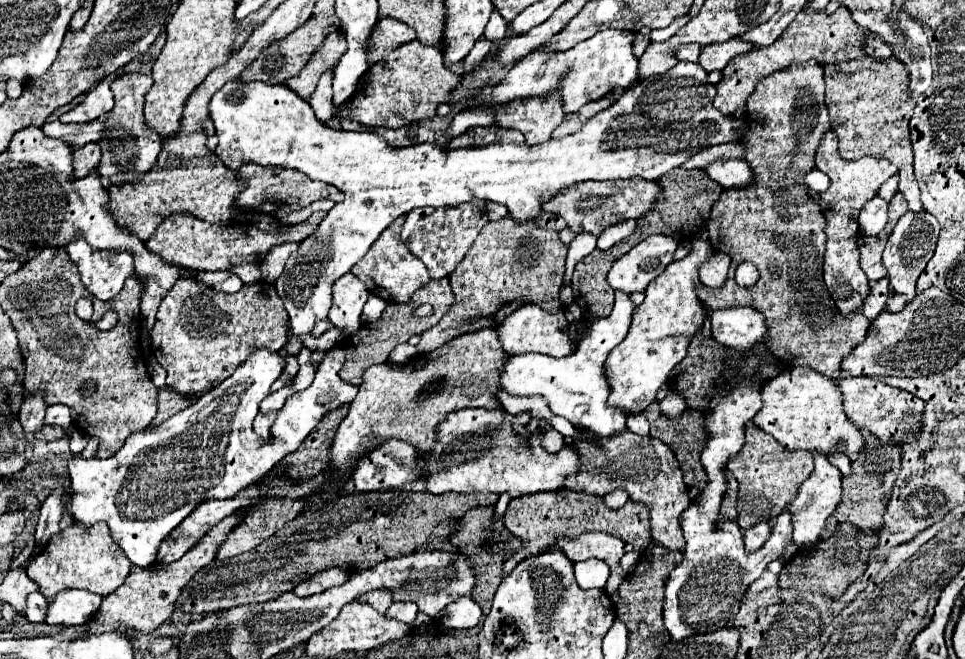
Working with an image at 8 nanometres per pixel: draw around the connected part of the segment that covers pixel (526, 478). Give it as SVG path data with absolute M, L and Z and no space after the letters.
M465 408L455 410L453 414L445 416L445 422L437 428L437 442L433 450L421 452L417 450L417 462L429 470L429 478L421 478L425 484L425 490L431 494L445 494L445 492L509 492L511 498L523 496L523 494L535 494L535 492L549 492L563 488L563 480L569 474L577 472L579 456L571 446L565 446L557 454L547 454L541 446L541 436L551 426L545 420L531 418L529 414L511 416L505 410L485 410L485 408Z

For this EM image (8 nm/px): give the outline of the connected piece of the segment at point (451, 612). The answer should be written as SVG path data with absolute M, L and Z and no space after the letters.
M461 596L449 604L439 618L447 628L473 628L481 620L481 608L471 596Z

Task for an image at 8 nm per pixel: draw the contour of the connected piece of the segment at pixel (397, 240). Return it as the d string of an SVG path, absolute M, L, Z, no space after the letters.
M397 218L397 222L393 222L393 226L389 226L379 238L377 242L369 248L369 252L351 268L351 272L365 282L367 290L373 296L383 298L385 302L405 302L409 300L421 286L425 286L431 278L429 278L429 270L425 268L425 264L413 256L409 252L409 248L401 242L401 228L403 228L405 218Z

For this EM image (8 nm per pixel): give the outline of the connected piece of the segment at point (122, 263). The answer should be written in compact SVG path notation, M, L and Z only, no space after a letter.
M77 238L77 242L69 244L67 252L79 266L85 288L99 300L109 302L115 294L121 292L125 280L135 276L131 254L91 250L83 238Z

